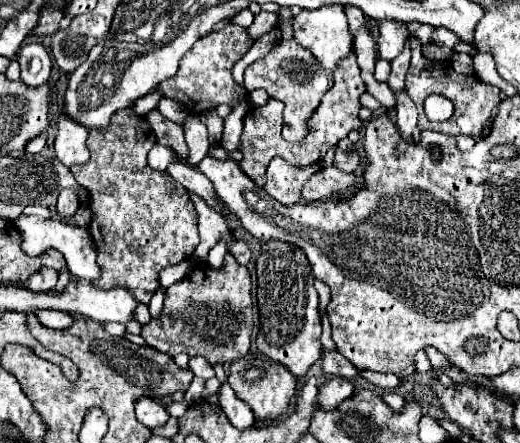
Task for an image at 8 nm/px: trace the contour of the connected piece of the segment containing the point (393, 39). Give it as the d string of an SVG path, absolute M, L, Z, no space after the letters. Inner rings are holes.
M381 20L379 22L379 38L377 38L377 46L381 58L385 60L393 60L403 52L405 46L405 22L397 22L397 20Z

